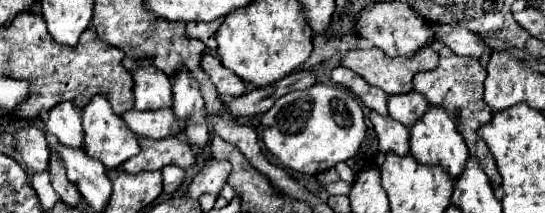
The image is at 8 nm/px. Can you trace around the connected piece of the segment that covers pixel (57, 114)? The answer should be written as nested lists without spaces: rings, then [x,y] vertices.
[[[72,103],[56,105],[56,109],[50,111],[46,131],[52,133],[66,147],[84,149],[84,131],[82,131],[82,121],[80,121],[80,109],[76,109]]]

